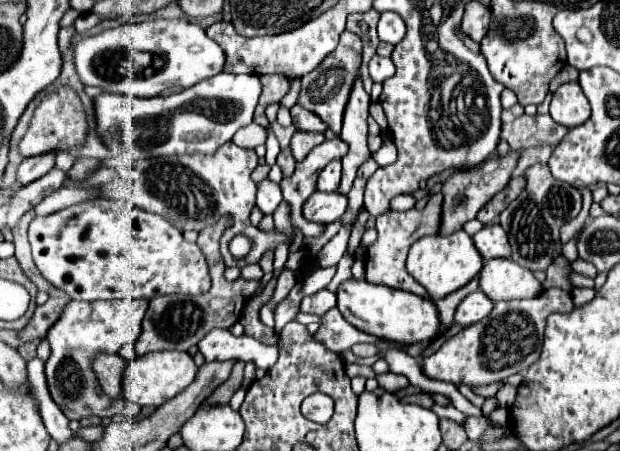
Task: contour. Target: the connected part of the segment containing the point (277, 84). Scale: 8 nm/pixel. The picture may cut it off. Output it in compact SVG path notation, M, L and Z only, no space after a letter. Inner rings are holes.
M265 75L261 77L261 81L263 81L263 93L261 93L257 109L261 107L265 111L267 105L279 103L283 99L283 95L289 91L289 81L283 75Z

